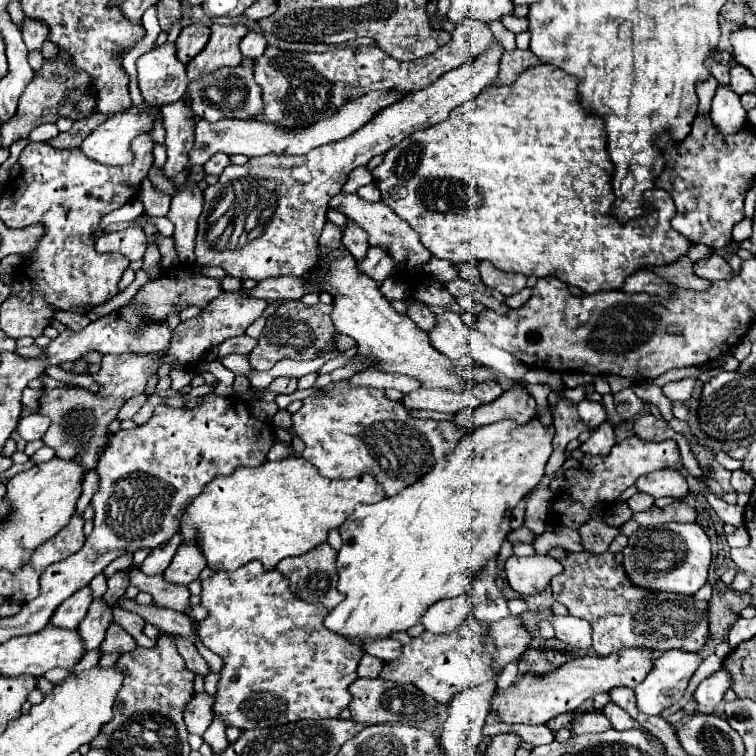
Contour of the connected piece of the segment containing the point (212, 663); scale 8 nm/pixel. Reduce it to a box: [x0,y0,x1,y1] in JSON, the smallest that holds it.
[197,640,223,672]

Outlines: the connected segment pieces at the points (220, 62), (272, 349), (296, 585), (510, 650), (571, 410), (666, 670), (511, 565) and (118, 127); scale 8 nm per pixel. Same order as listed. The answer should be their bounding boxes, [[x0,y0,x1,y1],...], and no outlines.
[[187,24,247,84],[249,300,335,370],[277,542,341,608],[491,616,531,664],[545,400,587,476],[635,650,701,714],[505,554,563,596],[79,114,153,166]]

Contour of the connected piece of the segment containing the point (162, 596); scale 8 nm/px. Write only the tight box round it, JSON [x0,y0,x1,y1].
[125,566,189,612]

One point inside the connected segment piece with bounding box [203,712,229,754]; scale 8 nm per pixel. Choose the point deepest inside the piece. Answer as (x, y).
(215, 736)

